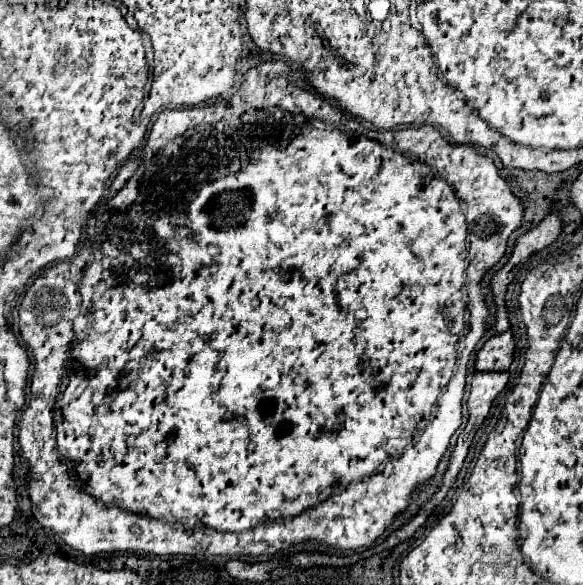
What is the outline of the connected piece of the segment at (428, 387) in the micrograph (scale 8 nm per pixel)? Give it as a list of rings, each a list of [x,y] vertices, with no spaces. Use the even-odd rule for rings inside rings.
[[[270,60],[270,62],[264,62],[264,64],[260,64],[260,66],[258,66],[258,68],[252,68],[252,70],[248,70],[248,72],[246,72],[246,76],[244,76],[244,82],[242,82],[242,86],[240,86],[240,90],[238,90],[238,92],[236,92],[236,94],[234,94],[234,96],[232,96],[232,98],[228,98],[228,100],[222,100],[222,102],[218,102],[218,104],[214,104],[214,106],[206,106],[206,108],[202,108],[202,110],[164,110],[164,112],[162,112],[162,114],[160,114],[160,116],[158,116],[158,120],[156,120],[156,122],[154,122],[154,126],[152,126],[152,130],[150,130],[150,136],[148,136],[148,140],[146,140],[146,146],[144,146],[144,148],[142,148],[142,150],[140,150],[140,152],[136,152],[136,154],[134,154],[134,156],[132,156],[132,160],[130,160],[130,162],[128,162],[128,164],[126,164],[126,166],[122,166],[122,168],[134,168],[134,174],[132,174],[132,180],[128,180],[128,184],[124,184],[124,186],[122,186],[122,168],[120,168],[120,172],[118,172],[118,176],[116,176],[116,178],[114,178],[114,182],[112,182],[112,186],[110,186],[110,192],[108,192],[108,196],[104,196],[104,200],[100,200],[100,202],[98,202],[98,208],[96,208],[96,210],[94,210],[94,212],[92,212],[92,216],[90,216],[90,218],[88,218],[88,224],[86,224],[86,232],[88,232],[88,238],[90,238],[90,242],[92,242],[92,250],[94,250],[94,260],[92,260],[92,264],[90,264],[90,266],[88,266],[88,268],[86,268],[86,272],[84,272],[84,266],[86,266],[86,264],[88,264],[88,262],[86,262],[86,258],[82,258],[82,256],[78,256],[78,258],[74,258],[74,260],[68,260],[68,262],[60,262],[60,264],[56,264],[56,266],[50,266],[50,268],[46,268],[46,270],[44,270],[44,272],[42,272],[42,274],[40,274],[40,276],[38,276],[38,278],[36,278],[36,280],[34,280],[34,282],[32,282],[32,286],[30,286],[30,288],[28,288],[28,290],[26,290],[26,294],[24,294],[24,300],[22,300],[22,304],[20,304],[20,334],[22,334],[22,338],[24,338],[24,342],[26,342],[26,344],[28,344],[28,346],[30,346],[30,348],[32,348],[32,352],[34,352],[34,358],[36,358],[36,368],[34,368],[34,374],[32,374],[32,384],[30,384],[30,402],[28,402],[28,408],[26,408],[26,410],[24,410],[24,414],[22,414],[22,422],[20,422],[20,434],[18,434],[18,438],[20,438],[20,454],[22,454],[22,458],[24,458],[24,460],[26,460],[26,462],[28,462],[28,466],[30,466],[30,474],[32,474],[32,480],[30,480],[30,488],[28,488],[28,492],[30,492],[30,500],[32,500],[32,512],[34,512],[34,516],[36,516],[36,520],[38,520],[38,522],[40,522],[40,526],[42,526],[42,528],[46,528],[46,530],[52,530],[52,532],[56,532],[56,534],[58,534],[58,536],[60,536],[60,538],[62,538],[62,540],[64,540],[64,542],[66,542],[66,544],[68,544],[68,546],[72,546],[72,548],[76,548],[76,550],[80,550],[80,552],[84,552],[84,554],[101,554],[101,553],[105,553],[105,552],[120,552],[120,553],[127,553],[127,552],[132,552],[132,553],[134,553],[134,554],[142,554],[142,552],[146,552],[146,554],[180,554],[180,555],[187,555],[187,554],[204,554],[204,555],[207,555],[207,556],[208,556],[208,555],[216,555],[216,556],[218,556],[218,555],[221,555],[221,556],[228,556],[228,557],[231,557],[231,558],[239,558],[239,556],[242,556],[242,554],[244,554],[244,556],[274,556],[274,554],[278,554],[278,552],[284,552],[284,550],[288,550],[288,548],[294,548],[294,546],[306,546],[306,544],[308,544],[308,546],[324,546],[324,550],[360,550],[360,548],[368,548],[368,546],[370,546],[370,544],[372,544],[372,542],[374,542],[374,540],[376,540],[376,538],[378,538],[378,536],[380,536],[380,534],[382,534],[382,532],[384,532],[384,528],[386,528],[386,526],[388,526],[388,524],[390,524],[390,522],[392,522],[392,518],[394,518],[394,516],[396,516],[396,514],[398,514],[398,512],[402,512],[402,510],[404,510],[404,508],[406,508],[406,506],[408,506],[408,500],[410,500],[410,494],[412,494],[412,490],[414,490],[414,488],[416,488],[416,486],[418,486],[418,484],[424,484],[424,482],[428,482],[428,480],[430,480],[430,478],[432,478],[432,476],[434,476],[434,472],[436,472],[436,466],[438,466],[438,462],[440,462],[440,458],[442,458],[442,456],[444,456],[444,452],[446,452],[446,448],[448,448],[448,444],[450,444],[450,438],[452,438],[452,434],[454,434],[454,432],[456,432],[456,428],[458,428],[458,426],[460,426],[460,425],[461,425],[461,422],[462,422],[462,411],[461,411],[461,408],[462,408],[462,406],[461,406],[461,404],[460,404],[460,400],[462,400],[462,398],[463,398],[463,395],[464,395],[464,392],[465,392],[465,383],[466,383],[466,374],[467,374],[467,367],[466,367],[466,364],[467,364],[467,362],[468,362],[468,360],[469,360],[469,357],[470,357],[470,354],[471,354],[471,352],[472,352],[472,351],[473,351],[473,350],[474,350],[474,348],[475,348],[475,346],[476,346],[476,344],[477,344],[477,343],[478,343],[478,340],[480,340],[480,338],[482,338],[482,334],[484,334],[484,332],[486,332],[486,331],[487,331],[487,330],[488,330],[488,329],[489,329],[489,328],[490,328],[490,327],[491,327],[491,326],[492,326],[492,324],[491,324],[491,323],[489,323],[489,311],[488,311],[488,308],[486,308],[486,304],[484,304],[484,296],[482,296],[482,292],[480,292],[480,280],[482,280],[482,276],[484,276],[484,272],[486,272],[486,270],[490,270],[490,268],[492,268],[492,266],[494,266],[494,264],[496,264],[496,262],[498,262],[498,260],[500,260],[500,258],[502,258],[502,256],[504,256],[504,250],[506,250],[506,240],[508,240],[508,236],[510,236],[510,234],[512,234],[512,232],[514,232],[514,230],[516,230],[516,228],[518,228],[518,226],[520,226],[520,220],[522,220],[522,210],[524,210],[524,208],[522,208],[522,204],[520,204],[520,200],[518,200],[518,198],[516,198],[516,196],[514,196],[514,194],[512,194],[512,190],[510,190],[510,186],[508,186],[508,184],[506,184],[506,182],[504,182],[504,180],[502,180],[502,178],[500,178],[500,176],[498,176],[498,170],[496,170],[496,166],[494,166],[494,162],[492,162],[492,160],[490,160],[490,158],[486,158],[486,156],[482,156],[482,154],[478,154],[478,152],[476,152],[476,150],[474,150],[474,148],[472,148],[472,146],[456,146],[456,148],[452,148],[452,146],[448,146],[448,142],[446,142],[446,140],[444,140],[444,138],[442,138],[442,136],[440,136],[440,134],[438,134],[438,132],[436,132],[436,130],[434,130],[434,128],[404,128],[404,130],[390,130],[390,132],[376,132],[376,130],[368,130],[368,128],[364,128],[364,126],[362,126],[362,124],[360,124],[360,122],[358,122],[358,120],[354,120],[354,118],[348,118],[348,120],[350,120],[350,122],[352,122],[352,124],[350,124],[350,128],[352,128],[352,130],[350,130],[350,132],[354,132],[354,134],[362,134],[362,136],[354,136],[354,134],[350,134],[350,132],[346,132],[346,130],[344,130],[344,128],[340,128],[340,126],[332,126],[332,124],[324,124],[324,122],[322,122],[322,120],[318,120],[318,118],[314,118],[314,114],[315,114],[315,112],[316,112],[316,108],[313,108],[313,107],[312,107],[312,100],[316,100],[316,101],[317,101],[317,100],[318,100],[318,104],[319,104],[319,102],[320,102],[320,100],[321,100],[321,102],[322,102],[322,97],[320,97],[320,96],[318,96],[318,95],[317,95],[317,94],[314,94],[314,93],[310,93],[310,91],[309,91],[309,90],[306,90],[306,89],[304,89],[304,88],[300,88],[300,86],[298,86],[298,84],[296,84],[296,82],[295,82],[295,80],[293,80],[293,79],[291,79],[291,80],[289,80],[289,78],[288,78],[288,76],[289,76],[289,75],[290,75],[290,74],[291,74],[291,72],[290,72],[290,70],[289,70],[289,68],[288,68],[288,65],[287,65],[287,64],[286,64],[286,62],[282,62],[282,60],[278,60],[278,62],[274,62],[274,60]],[[338,362],[342,362],[342,364],[340,364],[340,366],[346,366],[346,368],[344,368],[344,370],[342,370],[342,374],[338,374]],[[452,408],[458,408],[458,412],[456,412],[456,420],[452,420],[452,416],[454,416],[454,414],[452,414],[452,412],[450,412],[450,410],[452,410]],[[430,416],[432,416],[432,426],[430,426],[430,424],[428,424],[428,426],[426,426],[426,428],[424,428],[424,432],[422,432],[422,434],[418,434],[418,436],[416,436],[416,438],[414,438],[414,434],[416,434],[416,432],[418,432],[418,430],[420,430],[420,426],[422,426],[422,420],[426,420],[426,422],[428,422],[428,420],[430,420]],[[56,438],[58,438],[58,450],[60,450],[60,452],[62,452],[62,456],[64,456],[64,458],[66,458],[66,462],[68,462],[68,468],[64,468],[64,460],[60,460],[60,452],[56,452]],[[387,464],[388,464],[388,468],[390,468],[390,470],[392,470],[392,474],[384,474],[384,470],[383,470],[383,469],[384,469],[384,467],[385,467],[385,466],[386,466],[386,465],[387,465]],[[284,516],[290,516],[290,518],[286,518],[286,520],[284,520],[284,522],[280,522],[280,526],[278,526],[278,522],[272,522],[272,524],[264,524],[264,522],[270,522],[270,520],[276,520],[276,518],[284,518]],[[160,520],[164,520],[164,522],[168,522],[168,524],[182,524],[182,526],[184,526],[184,528],[212,528],[212,530],[218,530],[218,532],[210,532],[210,534],[204,534],[204,532],[186,532],[186,530],[178,530],[178,528],[172,528],[172,526],[168,526],[168,524],[164,524],[164,522],[160,522]]]

